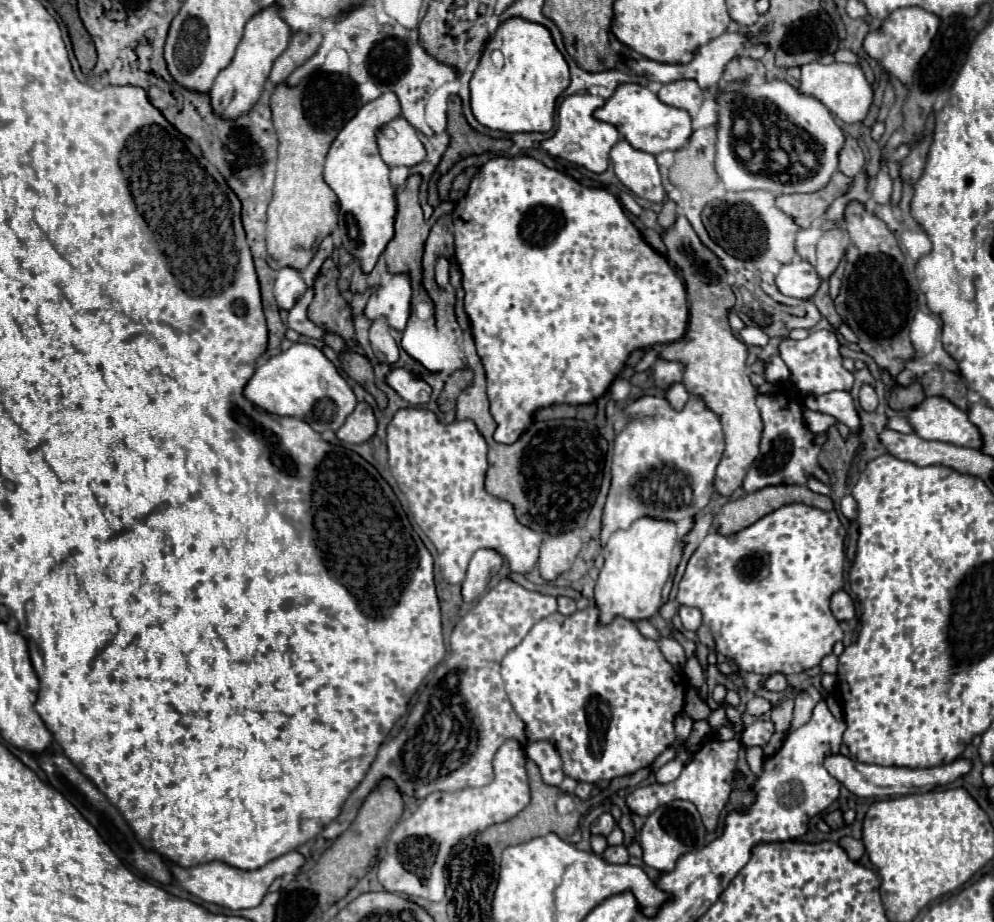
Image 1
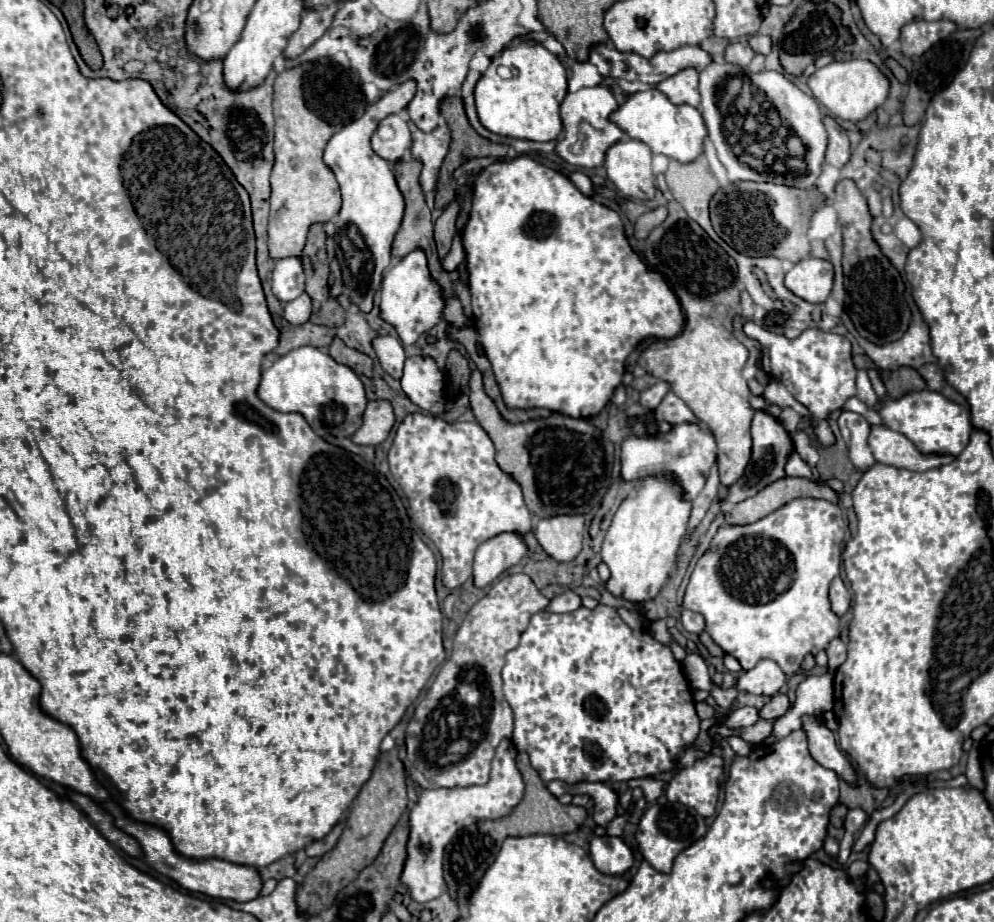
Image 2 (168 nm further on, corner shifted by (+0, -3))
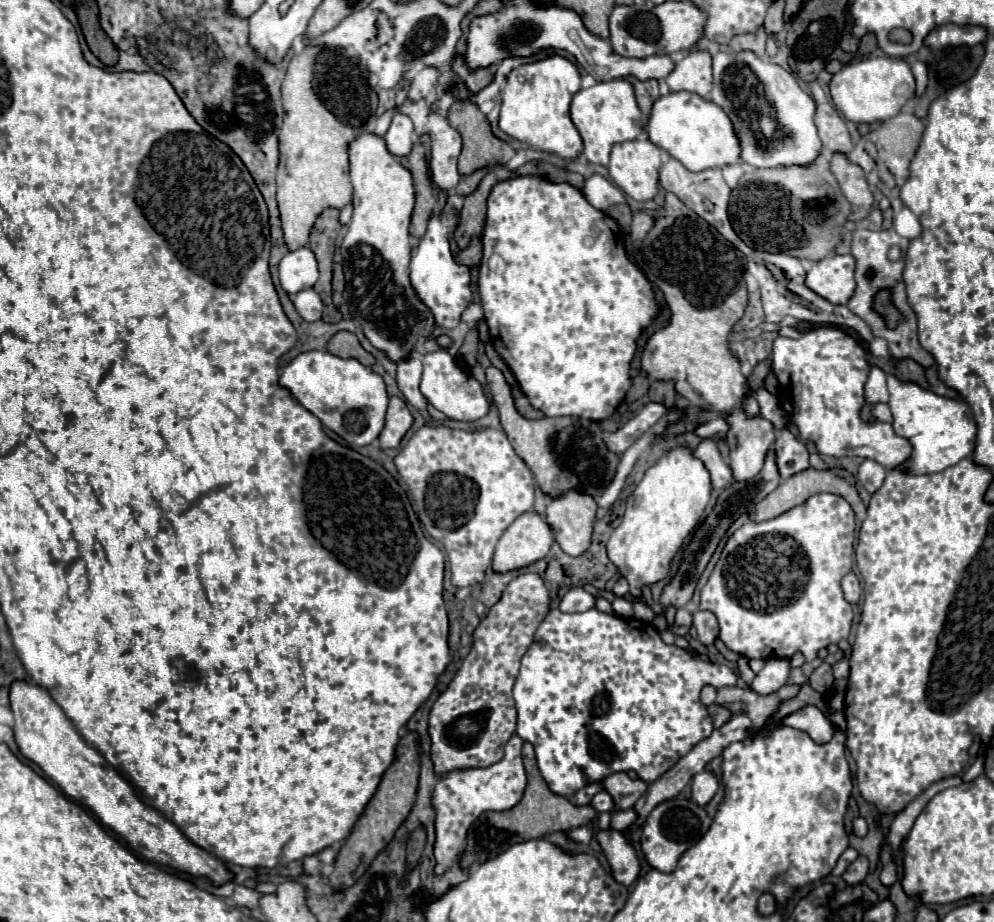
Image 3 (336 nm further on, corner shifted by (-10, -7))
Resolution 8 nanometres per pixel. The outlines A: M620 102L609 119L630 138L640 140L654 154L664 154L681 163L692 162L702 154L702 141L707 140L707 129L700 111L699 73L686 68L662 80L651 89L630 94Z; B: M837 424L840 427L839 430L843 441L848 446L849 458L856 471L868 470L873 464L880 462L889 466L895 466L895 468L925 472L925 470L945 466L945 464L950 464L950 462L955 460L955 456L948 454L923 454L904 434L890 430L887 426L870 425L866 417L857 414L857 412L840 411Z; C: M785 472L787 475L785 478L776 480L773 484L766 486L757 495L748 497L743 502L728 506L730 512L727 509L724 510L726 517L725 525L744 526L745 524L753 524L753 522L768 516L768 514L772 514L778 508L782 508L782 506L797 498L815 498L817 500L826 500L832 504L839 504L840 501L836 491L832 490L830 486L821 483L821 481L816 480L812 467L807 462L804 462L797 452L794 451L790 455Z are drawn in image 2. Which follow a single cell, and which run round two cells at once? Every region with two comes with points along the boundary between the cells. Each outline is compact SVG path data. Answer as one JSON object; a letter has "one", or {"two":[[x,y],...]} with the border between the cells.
{"A":{"two":[[653,86],[657,87],[673,103],[687,103],[699,109]]},"B":{"two":[[871,425],[867,444],[876,461]]},"C":{"two":[[787,475],[801,477],[815,480]]}}

